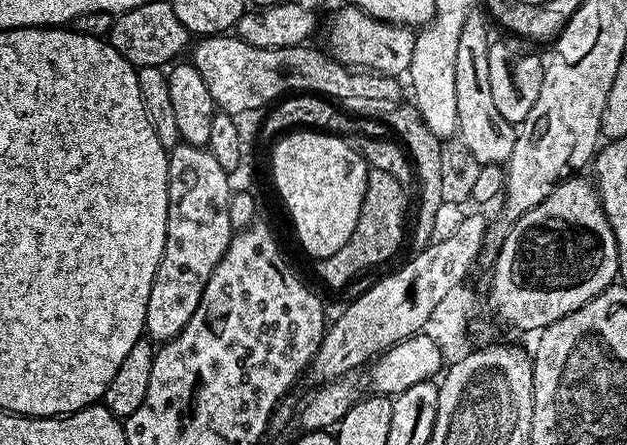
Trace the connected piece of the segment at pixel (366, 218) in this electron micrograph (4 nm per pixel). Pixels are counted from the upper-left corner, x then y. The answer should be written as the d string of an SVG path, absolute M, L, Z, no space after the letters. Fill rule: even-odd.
M370 167L364 205L352 236L344 243L343 248L338 249L332 256L315 262L317 275L328 286L334 289L344 287L356 274L384 263L395 255L404 239L404 229L406 227L407 230L408 227L408 195L404 187L403 180L393 177L392 173Z

